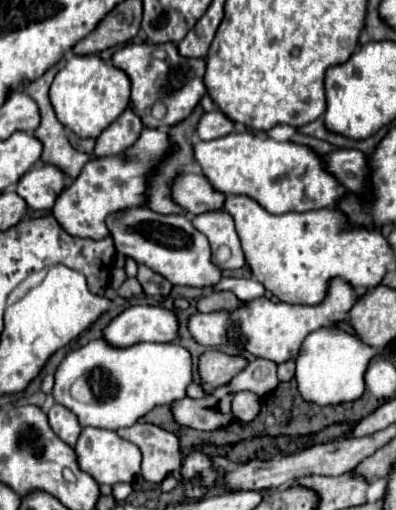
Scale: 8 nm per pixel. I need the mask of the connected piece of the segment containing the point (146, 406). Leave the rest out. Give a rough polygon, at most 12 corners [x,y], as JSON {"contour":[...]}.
{"contour":[[97,338],[55,372],[55,402],[119,430],[187,396],[191,352]]}

